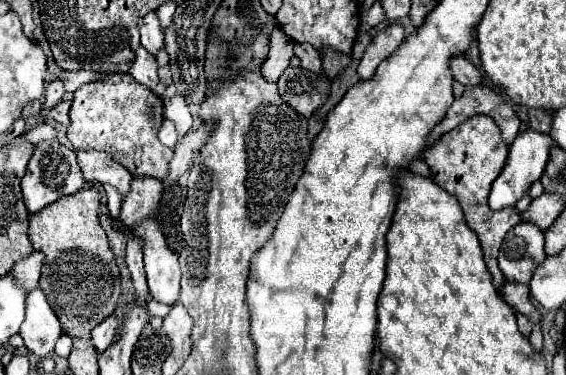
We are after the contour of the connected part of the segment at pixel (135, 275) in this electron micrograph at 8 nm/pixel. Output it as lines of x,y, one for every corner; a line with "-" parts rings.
132,236
132,238
128,240
126,264
128,264
130,274
132,274
132,282
134,282
134,288
136,288
136,296
138,296
140,302
146,306
146,300
148,300
148,286
146,286
144,262
142,262
142,242
140,242
138,236

